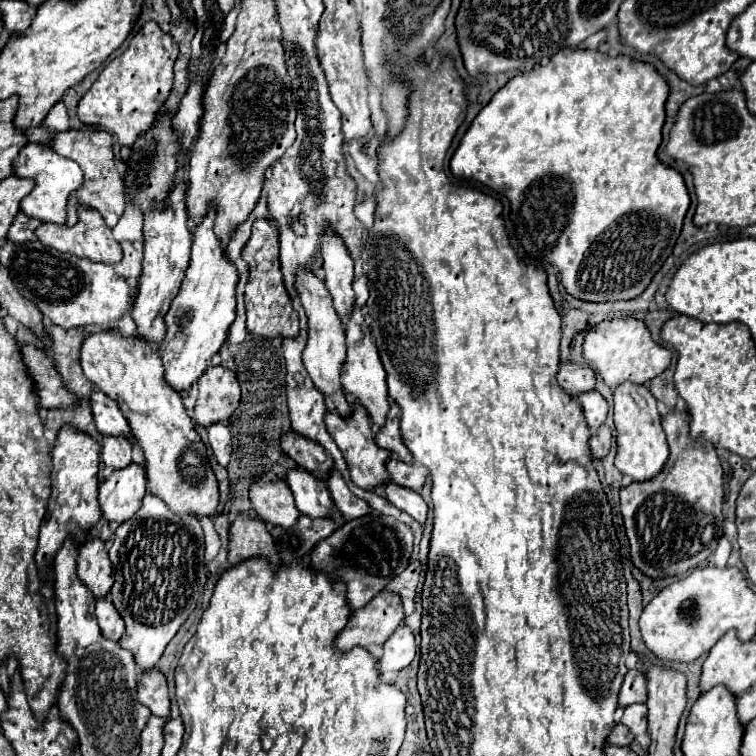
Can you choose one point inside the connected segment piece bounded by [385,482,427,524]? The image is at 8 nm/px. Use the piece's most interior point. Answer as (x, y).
(409, 501)

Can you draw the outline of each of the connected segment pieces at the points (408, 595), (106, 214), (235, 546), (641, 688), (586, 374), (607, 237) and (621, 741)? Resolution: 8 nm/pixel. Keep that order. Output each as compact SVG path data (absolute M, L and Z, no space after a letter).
M411 562L407 566L407 570L403 574L399 574L397 578L393 578L391 584L387 584L387 588L385 588L385 590L401 594L403 608L405 608L407 616L415 610L415 594L417 594L419 576L421 576L421 564L419 562Z
M67 130L67 132L55 134L55 138L51 140L51 148L55 148L57 154L75 160L85 172L83 186L75 194L71 194L71 198L69 198L69 206L67 206L69 220L67 220L67 224L73 226L77 222L79 206L85 206L85 208L97 210L105 218L107 226L113 228L127 208L125 182L123 182L123 178L115 166L115 156L113 156L113 136L109 132L103 132L103 130L89 130L89 132Z
M237 516L229 526L229 554L231 566L249 556L265 556L273 564L279 564L279 554L273 546L273 538L265 528L265 522L251 516Z
M629 668L625 674L625 682L619 692L619 706L625 708L635 702L645 702L647 700L647 682L645 676L637 668Z
M563 362L561 370L557 374L557 382L563 390L567 390L571 394L579 394L583 390L593 390L595 372L591 366L585 366L585 364Z
M587 48L559 50L559 54L551 56L551 60L545 66L539 66L537 70L531 70L527 74L517 74L491 98L491 102L477 114L477 118L461 138L461 144L451 158L451 172L457 178L481 182L485 186L493 186L493 190L503 190L503 194L511 202L511 220L515 222L519 242L535 260L541 258L543 264L553 264L559 268L563 276L563 286L569 294L589 302L637 298L649 286L651 278L657 274L663 262L671 256L683 226L683 218L691 204L683 176L669 166L665 168L665 164L657 158L657 150L663 140L661 128L665 122L667 96L669 84L651 64L631 60L629 56L605 58L605 54L601 54L599 50Z
M617 724L615 728L613 728L613 734L609 734L609 744L617 744L617 746L629 746L629 744L633 744L633 734L629 732L629 728L627 726L623 726L623 724Z

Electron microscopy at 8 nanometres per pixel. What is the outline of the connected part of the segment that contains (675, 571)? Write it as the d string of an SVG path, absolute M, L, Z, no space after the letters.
M669 410L663 418L663 430L669 444L669 458L663 470L645 482L633 482L621 488L621 514L631 544L633 564L651 578L683 576L709 558L723 532L721 502L725 496L723 470L715 446L689 436L687 410Z

